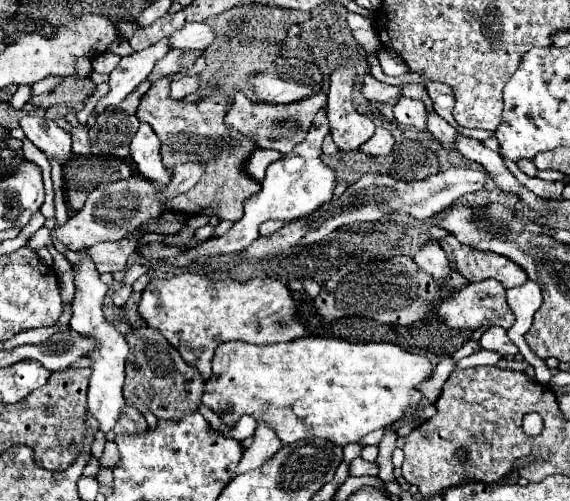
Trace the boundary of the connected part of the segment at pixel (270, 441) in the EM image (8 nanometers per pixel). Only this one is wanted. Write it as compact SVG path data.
M264 423L258 425L258 429L254 433L254 443L252 442L253 437L241 441L246 451L244 451L244 455L236 467L236 473L232 477L246 473L246 471L252 471L252 469L258 469L262 463L266 463L282 447L280 439L276 439L276 433L270 427L264 427Z

